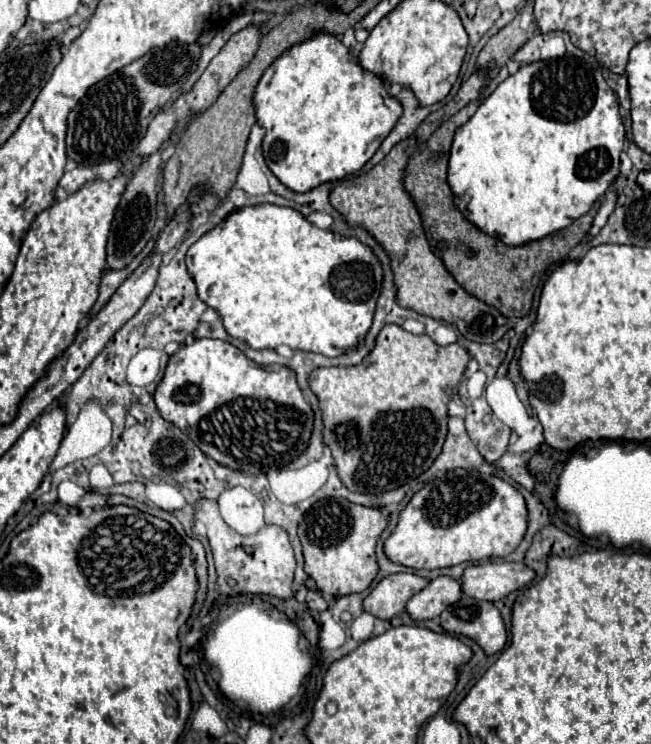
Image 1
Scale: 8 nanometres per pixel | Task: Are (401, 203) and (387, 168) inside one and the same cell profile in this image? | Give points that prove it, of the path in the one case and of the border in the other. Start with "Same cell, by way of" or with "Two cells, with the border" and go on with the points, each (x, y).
Same cell, by way of (387, 187)

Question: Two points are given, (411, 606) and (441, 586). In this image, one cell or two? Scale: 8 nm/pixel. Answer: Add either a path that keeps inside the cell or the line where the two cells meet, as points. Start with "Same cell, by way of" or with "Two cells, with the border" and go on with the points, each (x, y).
Same cell, by way of (427, 596)

